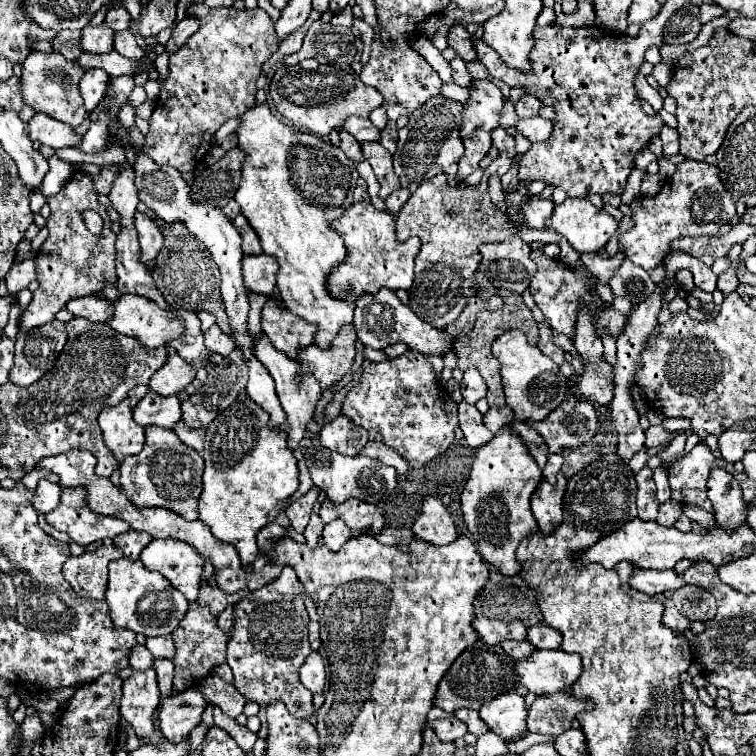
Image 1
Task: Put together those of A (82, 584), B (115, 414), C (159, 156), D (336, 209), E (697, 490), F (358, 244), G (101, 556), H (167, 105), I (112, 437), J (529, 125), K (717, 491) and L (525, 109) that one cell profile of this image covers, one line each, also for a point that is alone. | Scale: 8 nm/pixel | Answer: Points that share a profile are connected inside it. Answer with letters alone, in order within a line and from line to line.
A G
B I
C H
D
E
F
J
K
L

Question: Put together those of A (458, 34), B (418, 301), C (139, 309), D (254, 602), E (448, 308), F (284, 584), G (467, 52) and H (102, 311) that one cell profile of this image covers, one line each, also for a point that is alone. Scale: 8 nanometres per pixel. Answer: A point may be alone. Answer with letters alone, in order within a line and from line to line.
A G
B E
C
D F
H

